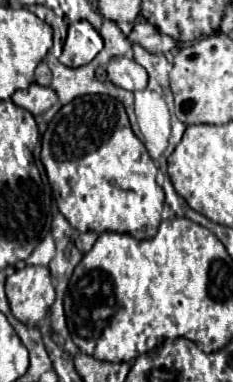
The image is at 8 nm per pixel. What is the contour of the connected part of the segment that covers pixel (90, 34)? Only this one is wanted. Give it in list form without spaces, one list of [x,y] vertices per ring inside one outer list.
[[[79,21],[69,25],[67,41],[63,43],[63,55],[59,61],[67,67],[81,67],[95,59],[103,49],[103,39],[89,21]]]

